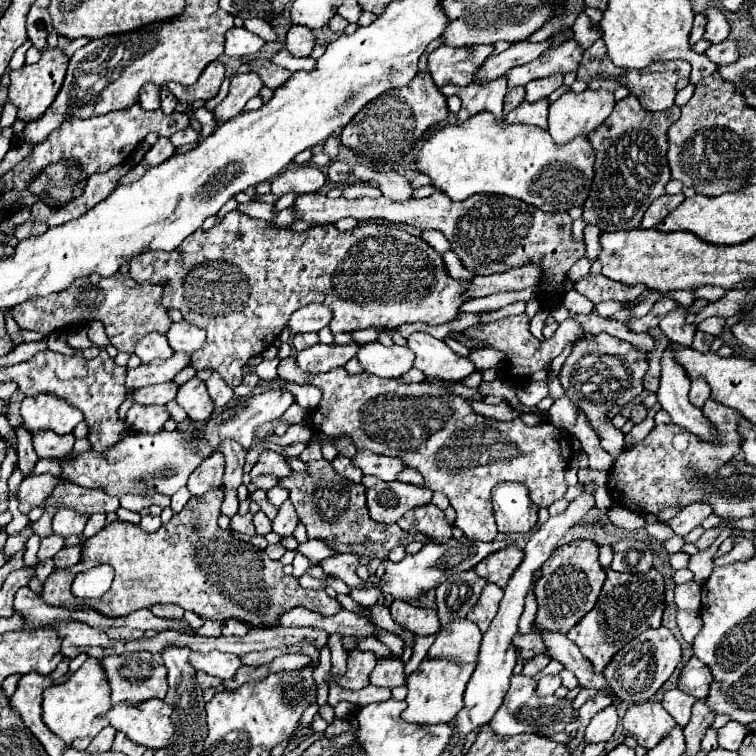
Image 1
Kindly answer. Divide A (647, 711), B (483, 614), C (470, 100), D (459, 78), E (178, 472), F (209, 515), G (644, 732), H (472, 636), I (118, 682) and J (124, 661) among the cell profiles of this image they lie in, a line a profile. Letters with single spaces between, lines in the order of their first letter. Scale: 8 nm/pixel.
A G
B
C
D
E
F
H
I J

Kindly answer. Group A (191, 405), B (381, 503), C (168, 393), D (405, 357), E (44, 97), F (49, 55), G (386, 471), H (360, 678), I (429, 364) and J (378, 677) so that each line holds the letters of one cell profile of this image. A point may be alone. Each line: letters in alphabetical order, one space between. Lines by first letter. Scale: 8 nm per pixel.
A
B
C
D
E F
G
H
I
J

